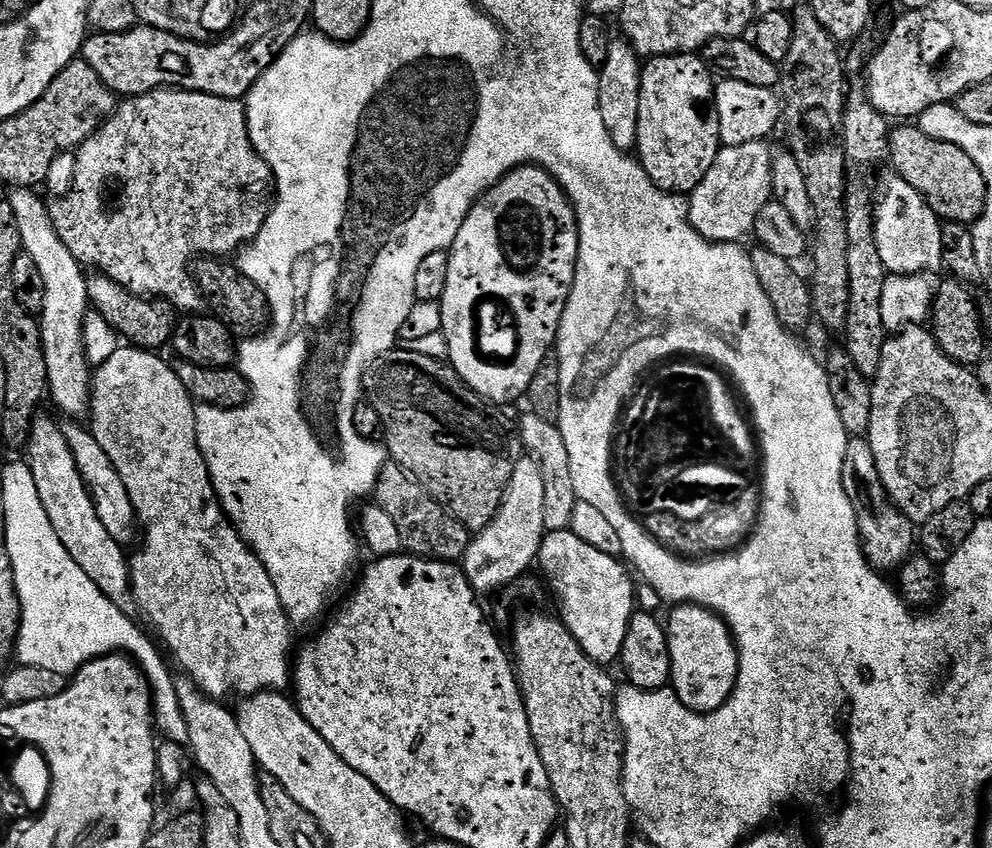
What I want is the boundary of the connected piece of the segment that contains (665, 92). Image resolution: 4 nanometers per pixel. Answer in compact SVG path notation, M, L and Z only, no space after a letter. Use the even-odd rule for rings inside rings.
M696 54L657 56L643 65L634 148L640 151L644 173L665 194L691 194L720 153L720 123L710 103L714 96L711 75L709 65Z

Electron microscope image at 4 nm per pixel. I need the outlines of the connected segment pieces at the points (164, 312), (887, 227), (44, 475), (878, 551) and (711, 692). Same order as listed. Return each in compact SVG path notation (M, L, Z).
M92 274L87 277L89 305L105 320L107 327L117 337L125 336L133 348L160 350L160 347L171 345L172 335L178 319L177 309L166 300L136 296L118 282L103 274Z
M892 178L884 188L880 201L874 204L874 219L872 221L874 238L878 246L878 258L884 264L885 273L894 276L923 276L941 271L944 268L944 247L942 246L942 221L931 206L926 202L914 186L905 180Z
M33 419L32 431L28 433L27 452L26 463L34 474L38 498L42 498L50 526L54 526L62 546L66 546L70 558L74 558L74 562L86 570L90 582L94 582L94 586L98 586L104 596L111 598L115 604L123 605L124 599L127 601L130 596L130 560L122 545L106 534L106 526L102 526L98 518L92 494L84 485L76 459L72 457L67 435L63 431L60 433L59 426L52 420Z
M853 436L848 441L842 462L842 486L856 511L856 530L863 559L881 574L895 573L913 555L918 544L918 532L912 521L889 500L874 462L874 450L870 450L864 436Z
M678 604L671 609L666 631L672 663L670 687L678 699L699 714L716 712L732 696L740 669L740 653L728 625L708 608L699 604Z

